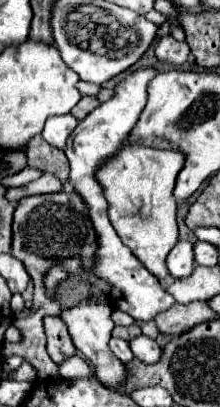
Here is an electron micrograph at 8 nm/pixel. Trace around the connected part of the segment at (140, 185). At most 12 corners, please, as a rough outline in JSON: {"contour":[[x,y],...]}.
{"contour":[[125,142],[97,172],[121,242],[161,284],[183,154]]}

